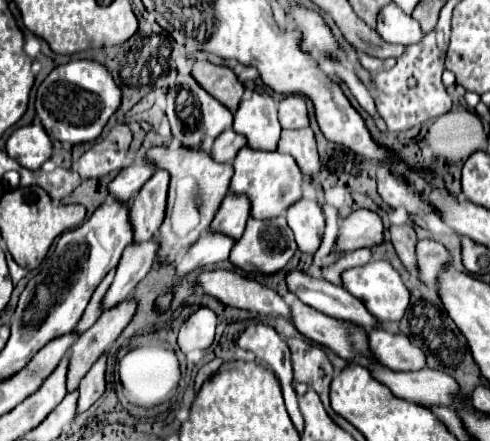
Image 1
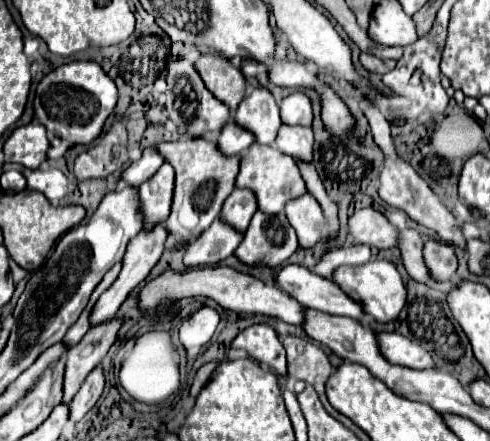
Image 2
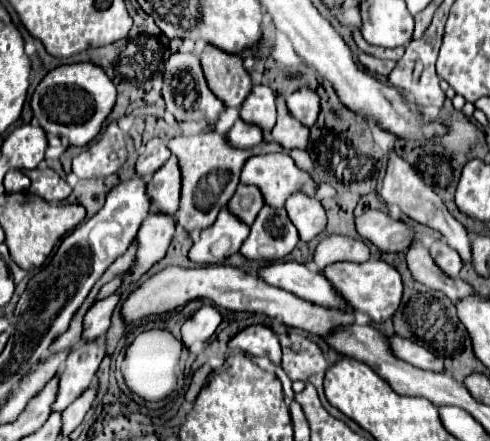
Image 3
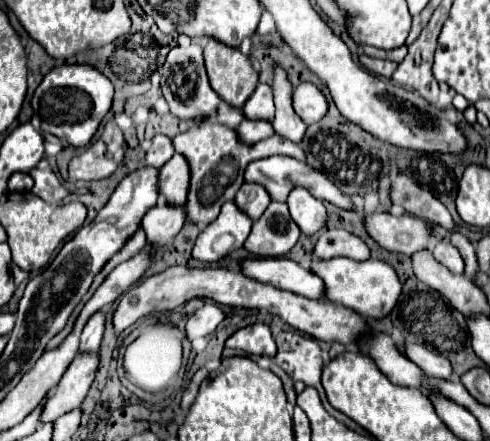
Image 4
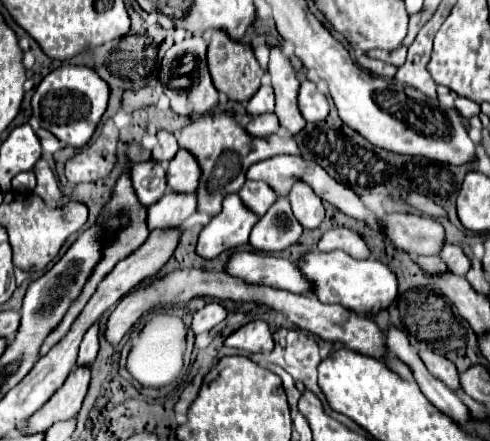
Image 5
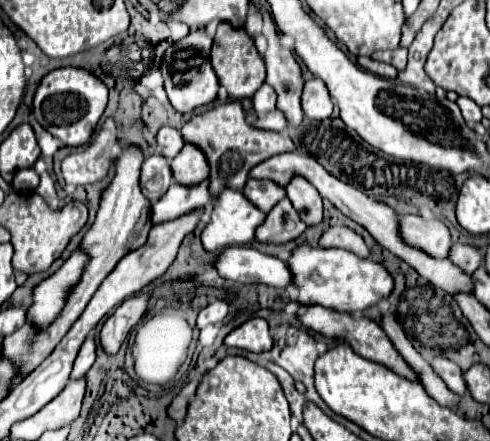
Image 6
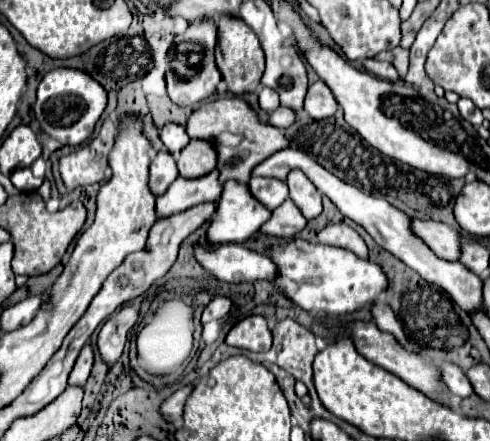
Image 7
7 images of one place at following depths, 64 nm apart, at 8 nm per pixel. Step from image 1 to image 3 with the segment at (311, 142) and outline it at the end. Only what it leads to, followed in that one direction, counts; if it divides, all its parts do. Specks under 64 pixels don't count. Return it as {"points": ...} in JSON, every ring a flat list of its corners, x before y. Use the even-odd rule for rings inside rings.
{"points":[[280,98,278,122,276,122,276,128,272,130,272,140,286,150,292,150,292,148,308,150,308,138,310,138,310,130,298,120,292,120,292,116,288,116,288,110,284,108,284,98]]}

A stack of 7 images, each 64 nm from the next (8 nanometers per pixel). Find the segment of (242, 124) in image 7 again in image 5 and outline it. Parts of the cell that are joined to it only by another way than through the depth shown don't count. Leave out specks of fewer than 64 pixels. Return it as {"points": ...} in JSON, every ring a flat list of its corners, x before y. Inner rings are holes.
{"points":[[220,114,220,116,200,116,200,124,190,124,184,126,178,134,178,146,188,150,198,166,200,166,200,182,196,188,196,210,198,212,208,212,210,216,220,214,222,208,222,200,232,194,238,192,244,184,244,174,246,170,260,160,266,160,270,156,278,156,278,154,294,154,298,156,298,144,294,142,294,138,288,136,266,136,266,138,252,138,244,132,244,128,228,114]]}

